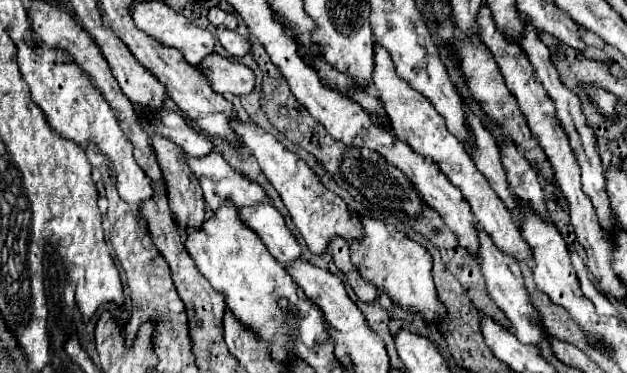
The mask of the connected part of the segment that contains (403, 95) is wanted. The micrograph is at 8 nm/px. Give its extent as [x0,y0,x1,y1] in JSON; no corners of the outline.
[372,45,530,261]

